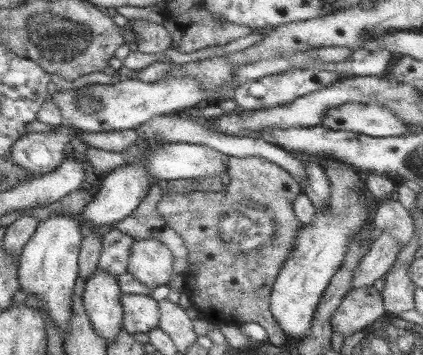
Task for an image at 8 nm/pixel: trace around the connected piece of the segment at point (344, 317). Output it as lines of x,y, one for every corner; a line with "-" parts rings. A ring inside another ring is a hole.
372,284
357,290
349,290
331,317
331,327
333,333
339,332
347,339
370,327
386,314
383,296

